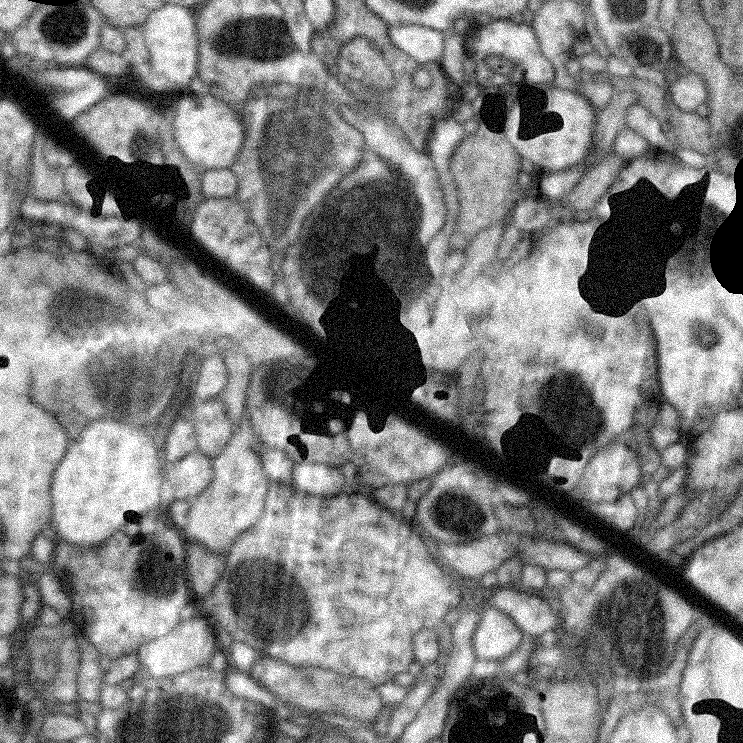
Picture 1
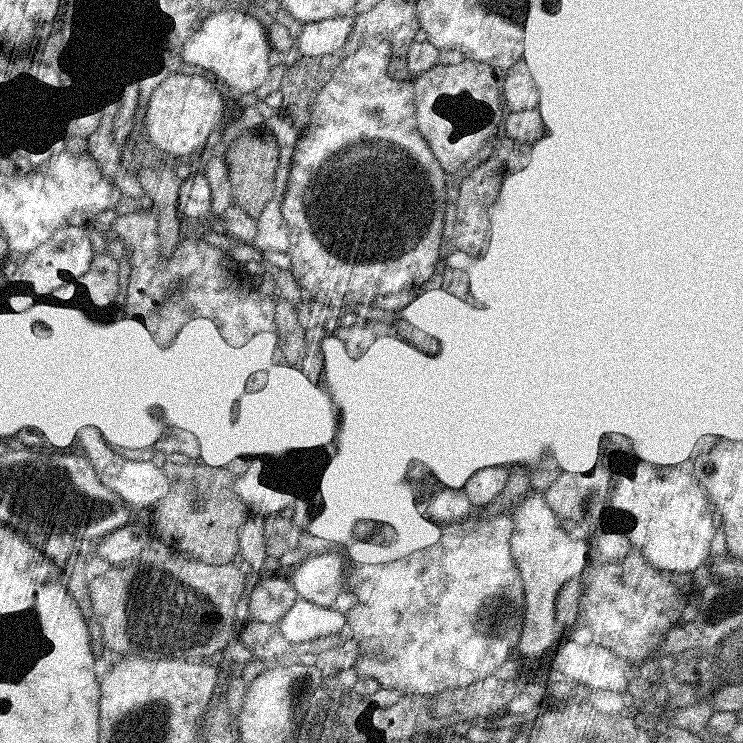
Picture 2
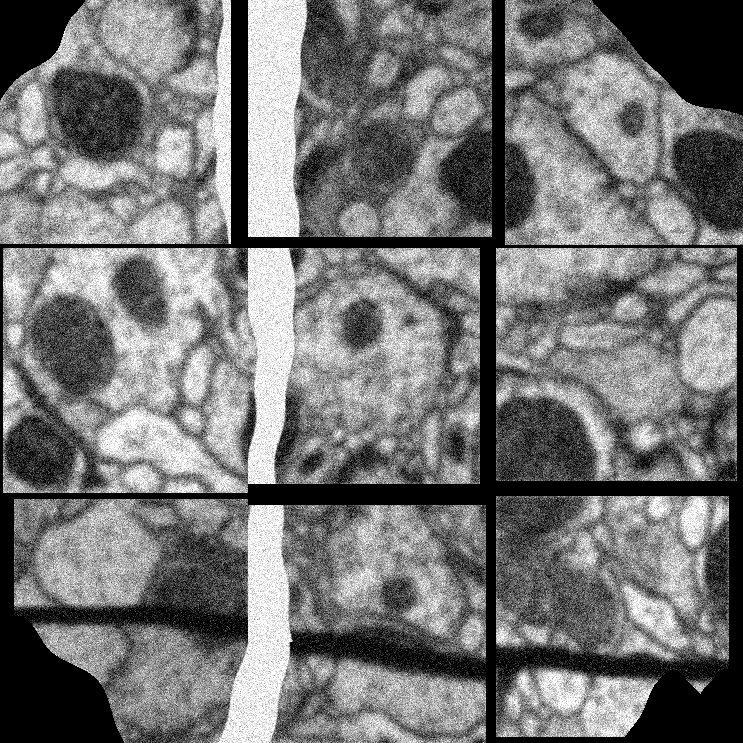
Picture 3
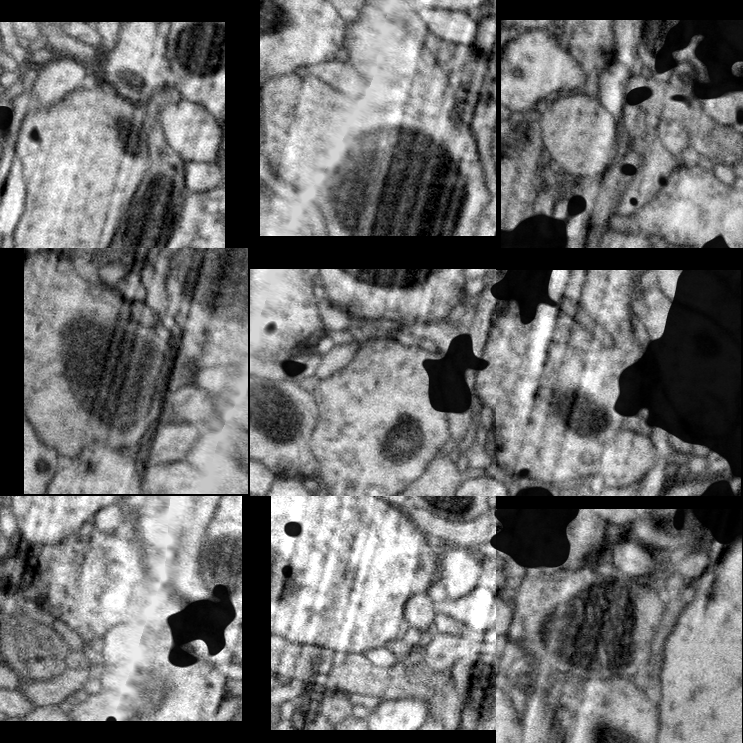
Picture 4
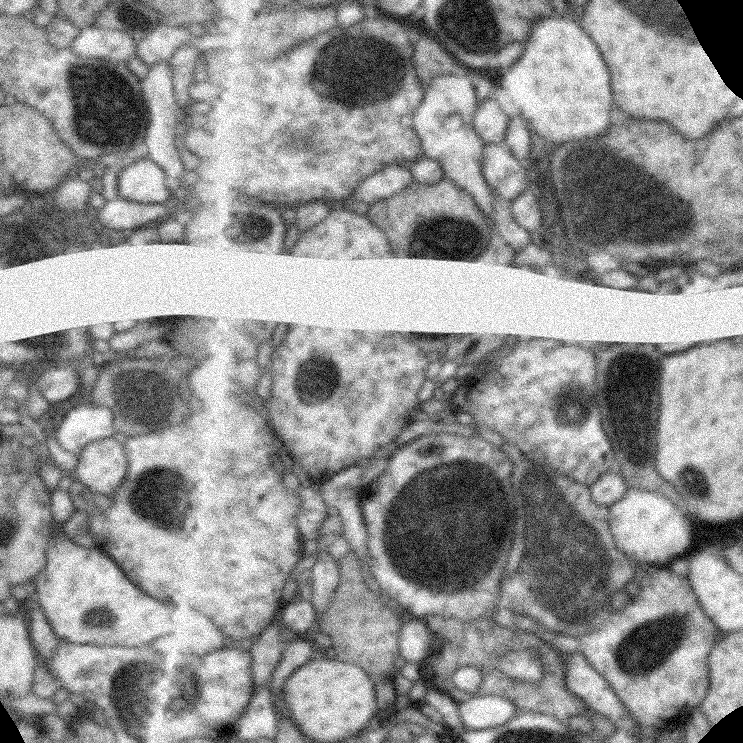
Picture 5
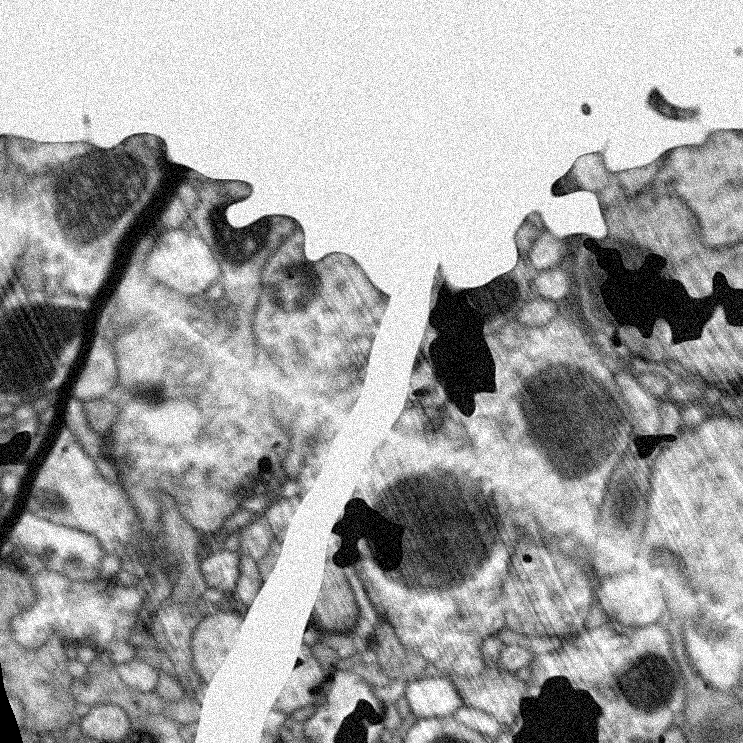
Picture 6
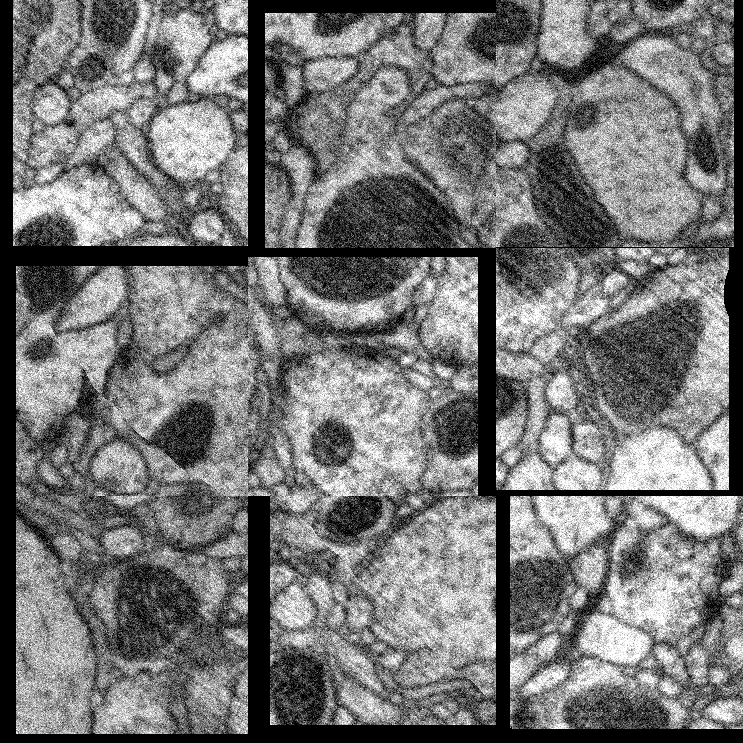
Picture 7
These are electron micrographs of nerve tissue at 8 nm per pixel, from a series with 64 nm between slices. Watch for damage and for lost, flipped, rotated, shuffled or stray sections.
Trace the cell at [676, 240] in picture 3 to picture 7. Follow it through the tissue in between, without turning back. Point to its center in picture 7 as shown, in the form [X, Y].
[100, 296]

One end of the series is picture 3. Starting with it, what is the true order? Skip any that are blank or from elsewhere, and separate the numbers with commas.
3, 5, 1, 7, 4, 2, 6

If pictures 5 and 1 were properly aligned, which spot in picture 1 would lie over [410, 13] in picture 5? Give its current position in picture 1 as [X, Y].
[198, 614]

